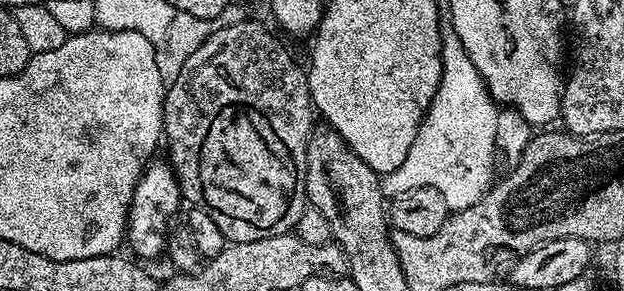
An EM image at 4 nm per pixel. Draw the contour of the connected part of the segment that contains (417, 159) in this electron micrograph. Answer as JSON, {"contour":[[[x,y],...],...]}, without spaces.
{"contour":[[[452,32],[442,33],[439,88],[419,124],[419,132],[415,136],[415,144],[411,144],[411,152],[407,152],[407,160],[403,160],[395,172],[381,178],[382,194],[392,200],[409,190],[430,186],[443,196],[443,200],[447,200],[450,211],[475,204],[475,200],[483,197],[495,182],[493,154],[498,153],[495,140],[498,111],[459,36]]]}

